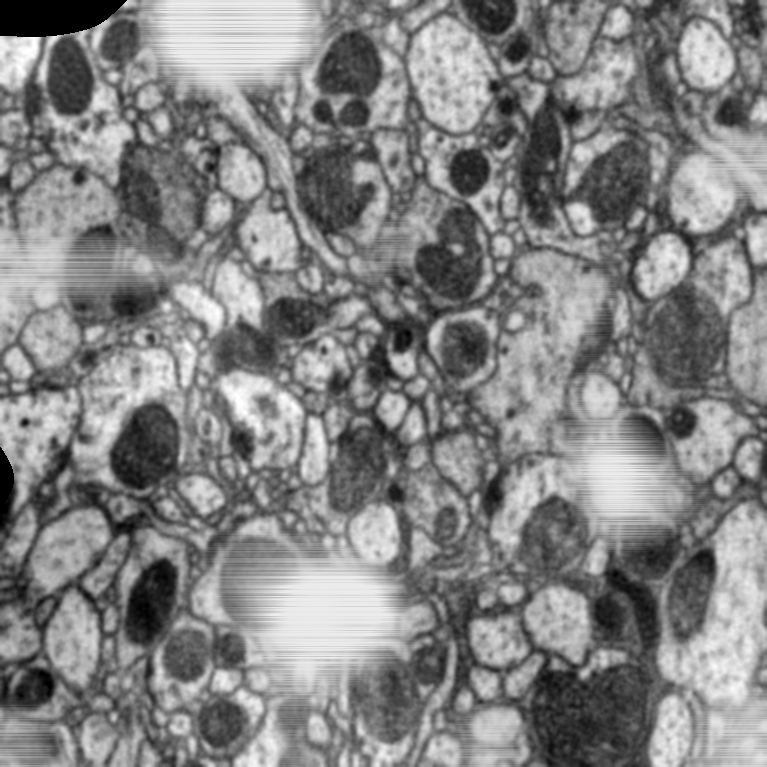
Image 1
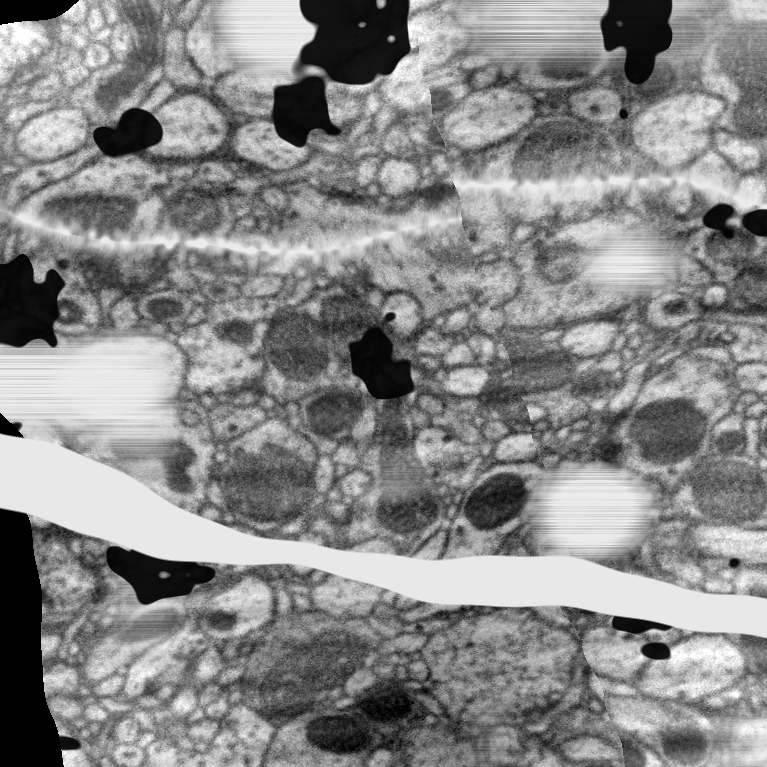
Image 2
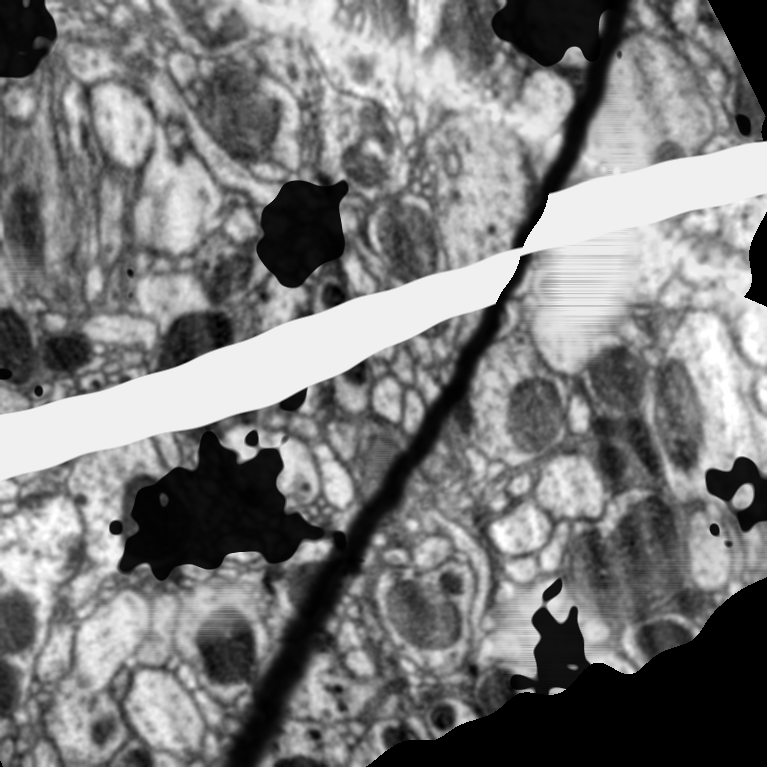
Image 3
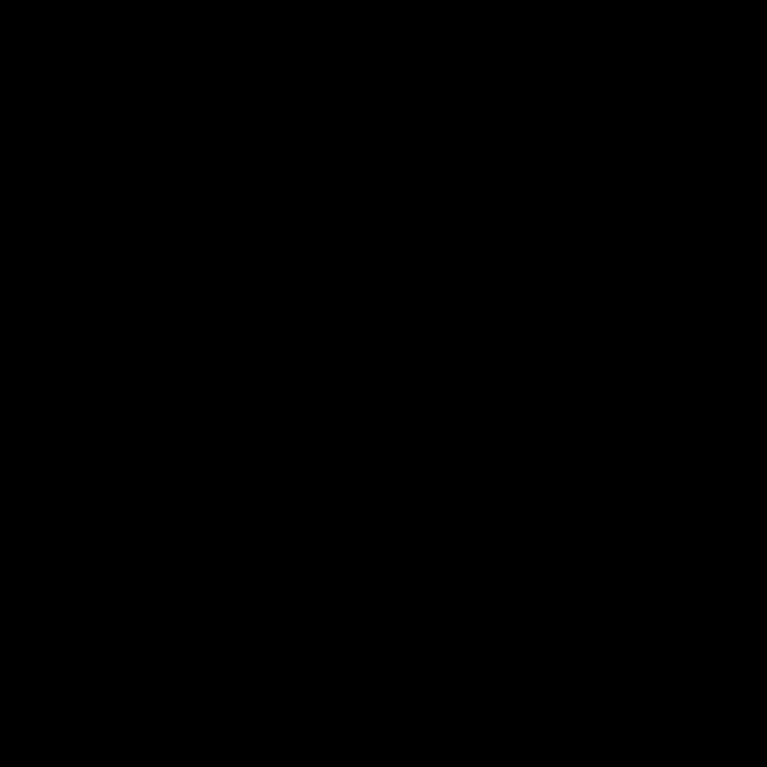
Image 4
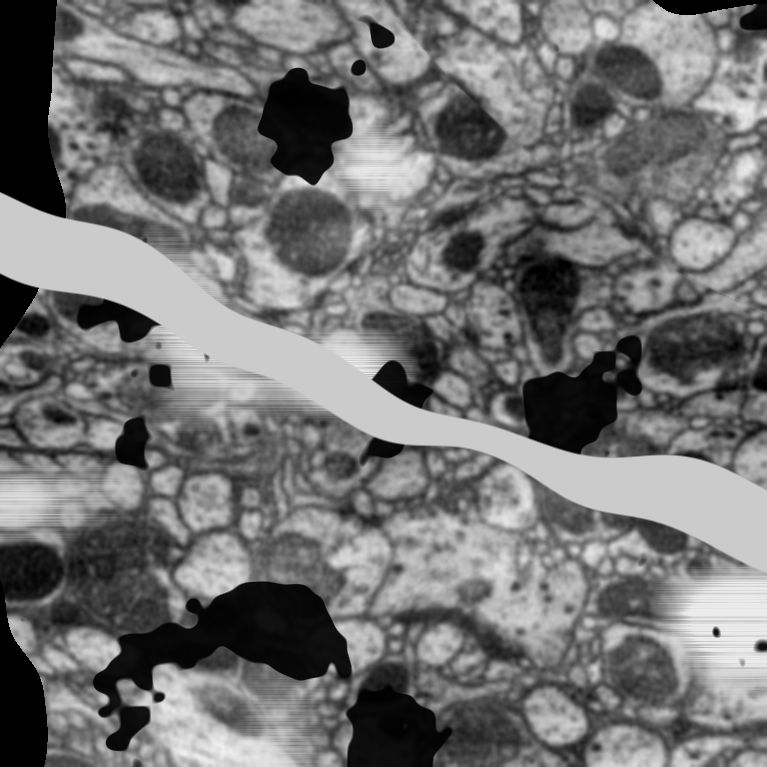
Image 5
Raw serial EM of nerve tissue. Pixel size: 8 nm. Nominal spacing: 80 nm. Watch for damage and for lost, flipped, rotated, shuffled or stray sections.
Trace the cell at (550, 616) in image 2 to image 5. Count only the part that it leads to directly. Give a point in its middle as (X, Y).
(410, 177)

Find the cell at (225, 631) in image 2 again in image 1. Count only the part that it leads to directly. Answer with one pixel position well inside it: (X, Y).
(241, 173)

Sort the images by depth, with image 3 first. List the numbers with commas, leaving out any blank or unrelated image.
3, 1, 5, 2

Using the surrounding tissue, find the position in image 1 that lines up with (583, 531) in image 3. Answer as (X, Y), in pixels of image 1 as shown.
(556, 667)

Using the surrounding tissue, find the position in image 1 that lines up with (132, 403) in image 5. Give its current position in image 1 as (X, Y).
(405, 724)

